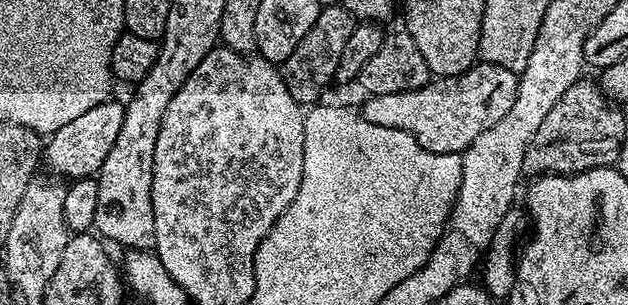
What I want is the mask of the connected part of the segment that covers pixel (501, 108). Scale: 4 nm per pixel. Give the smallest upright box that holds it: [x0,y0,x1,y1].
[360,61,519,154]

